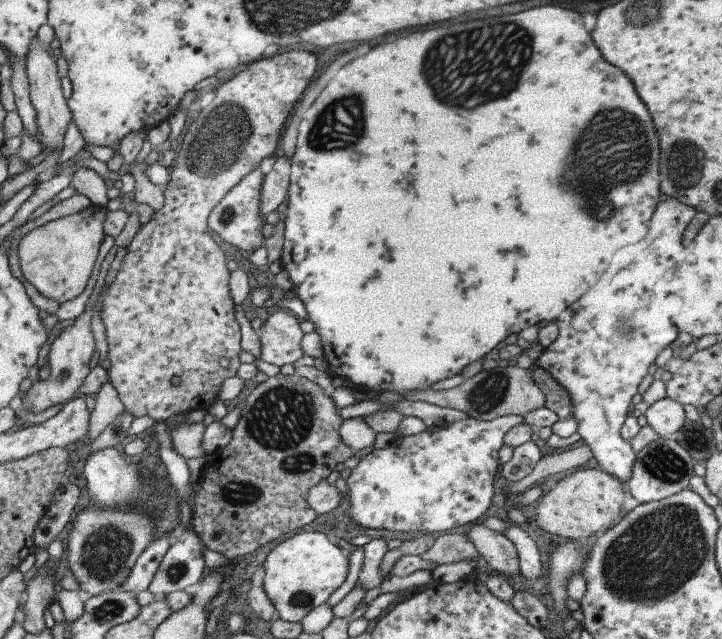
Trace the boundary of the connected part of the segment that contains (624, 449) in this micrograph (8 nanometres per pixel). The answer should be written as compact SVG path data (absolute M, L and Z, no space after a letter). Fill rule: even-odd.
M663 197L651 215L645 238L635 246L621 248L609 262L609 272L561 313L557 320L561 330L557 340L535 360L569 393L576 432L597 461L598 468L617 477L623 486L631 474L635 456L630 444L620 437L631 398L647 374L647 367L680 331L685 332L671 324L665 314L671 286L665 274L675 266L671 258L681 250L683 230L695 212L673 197Z

